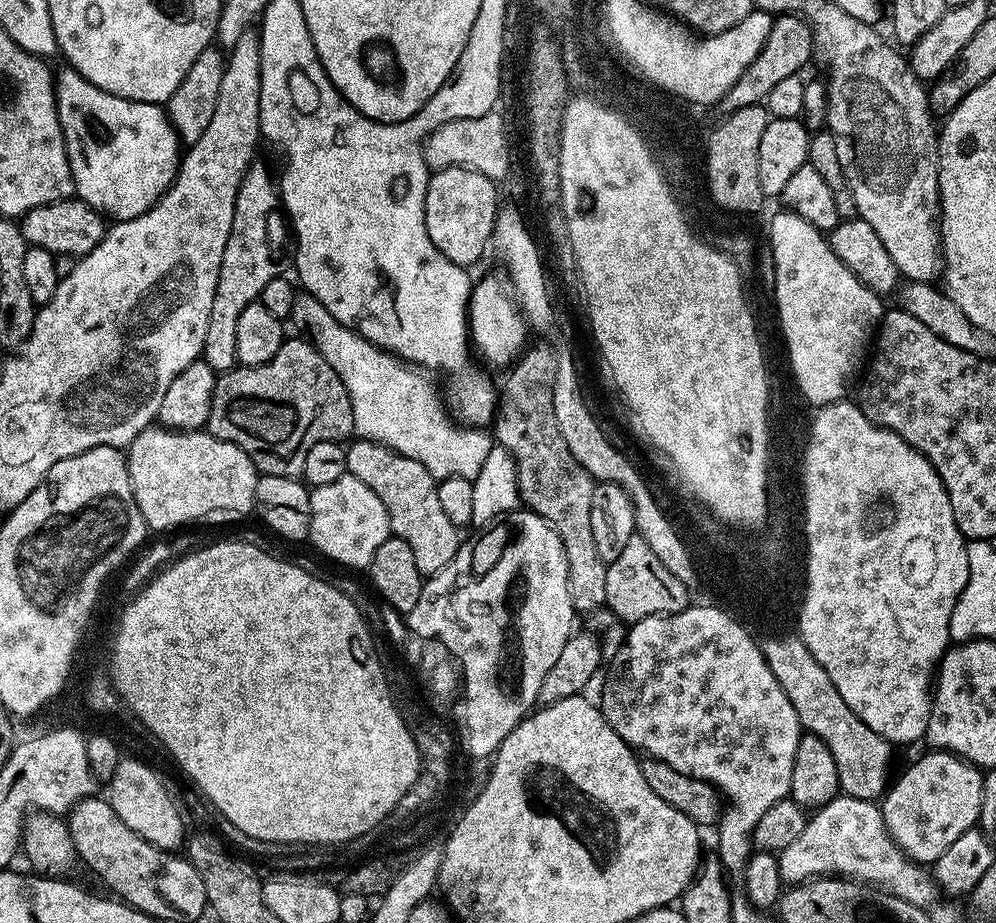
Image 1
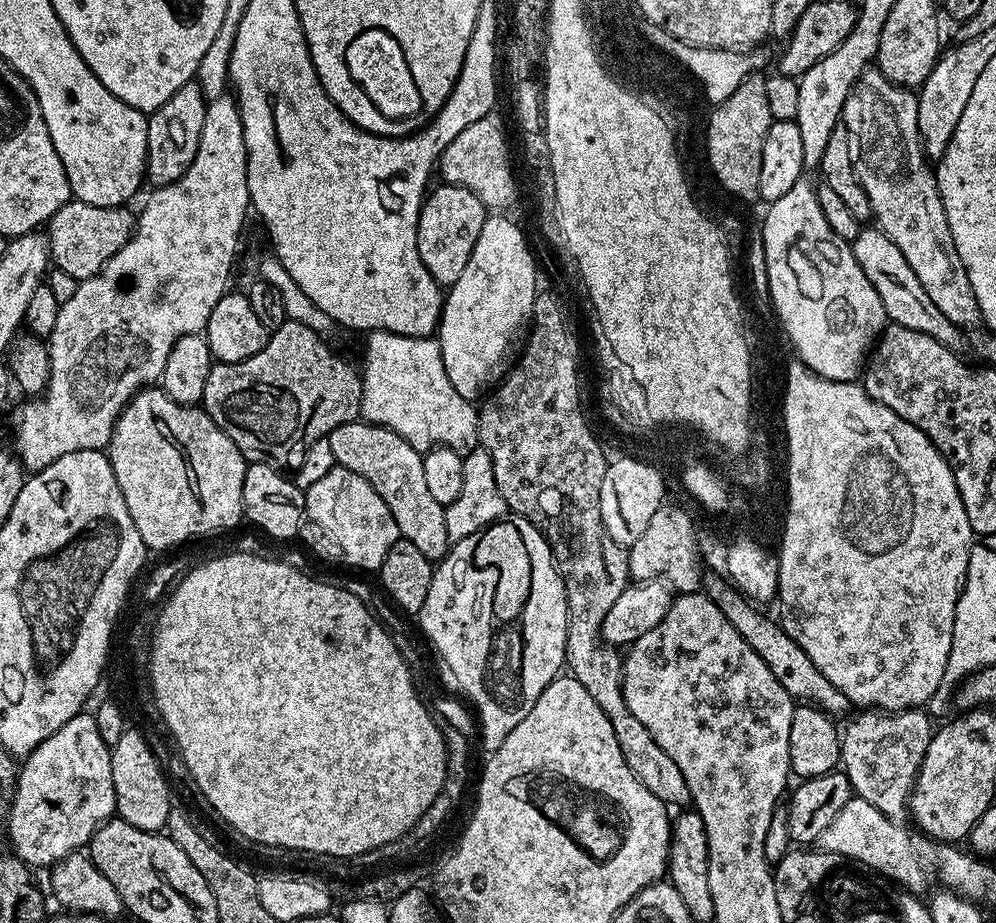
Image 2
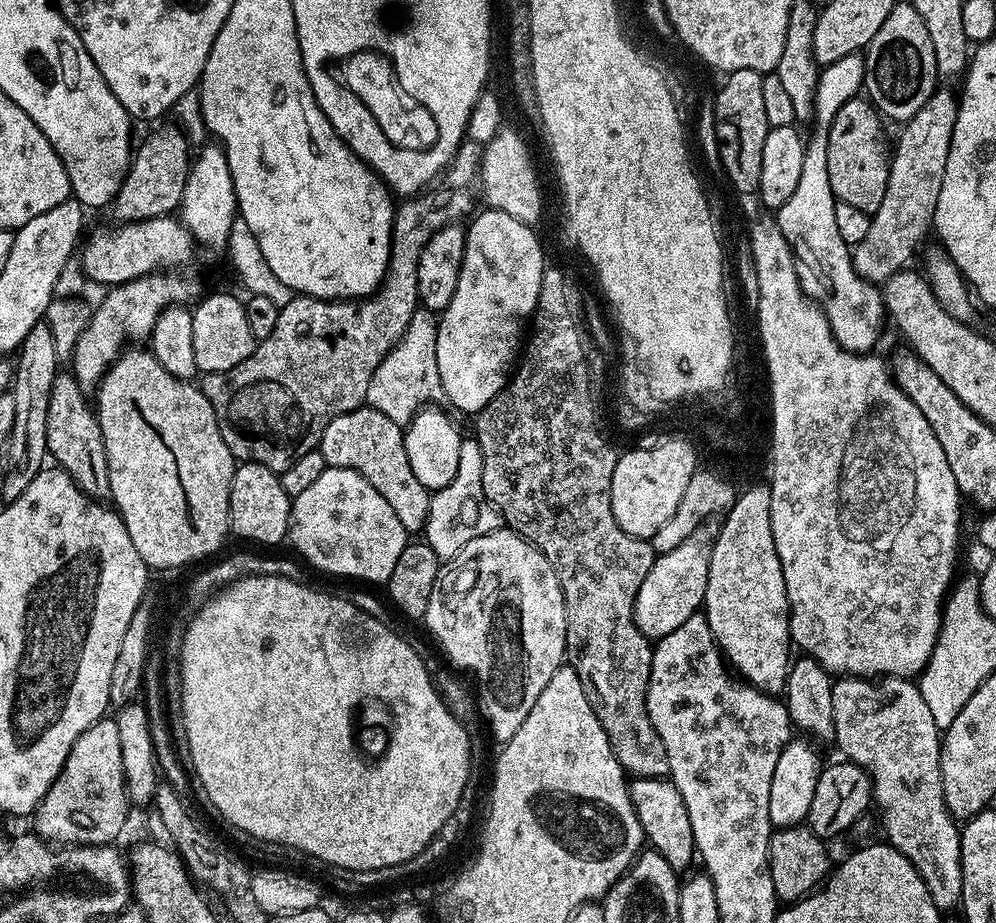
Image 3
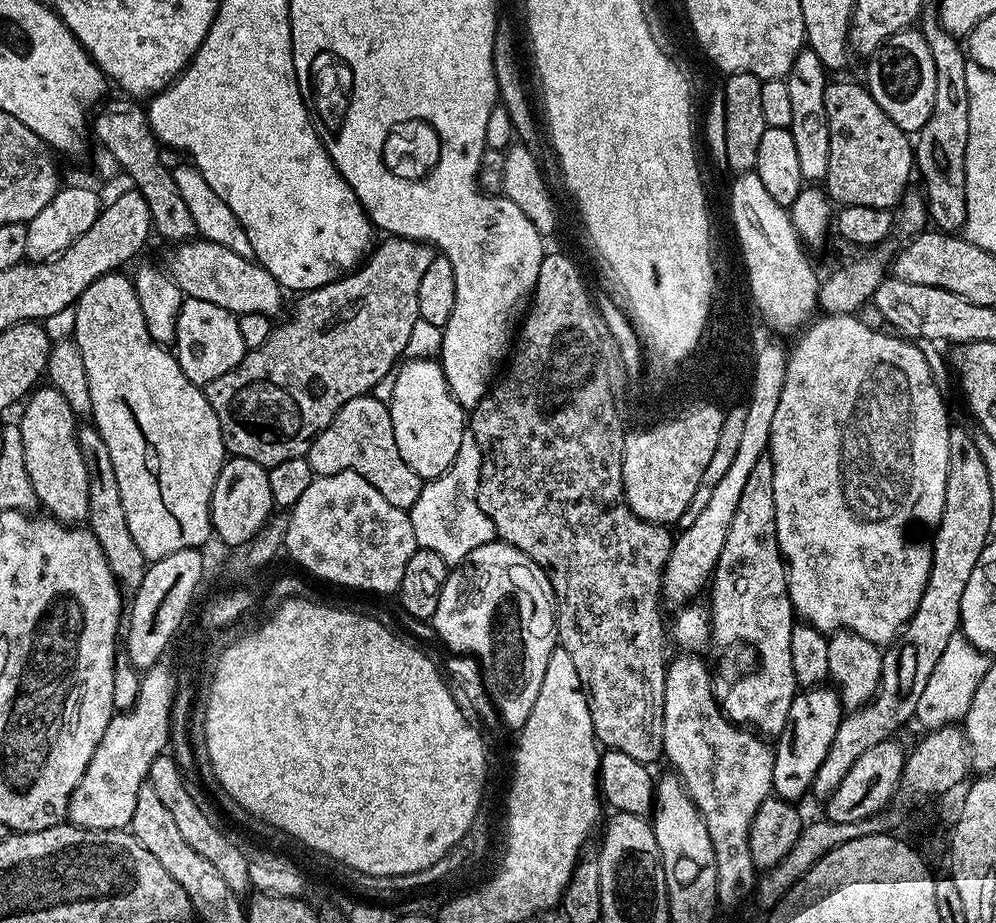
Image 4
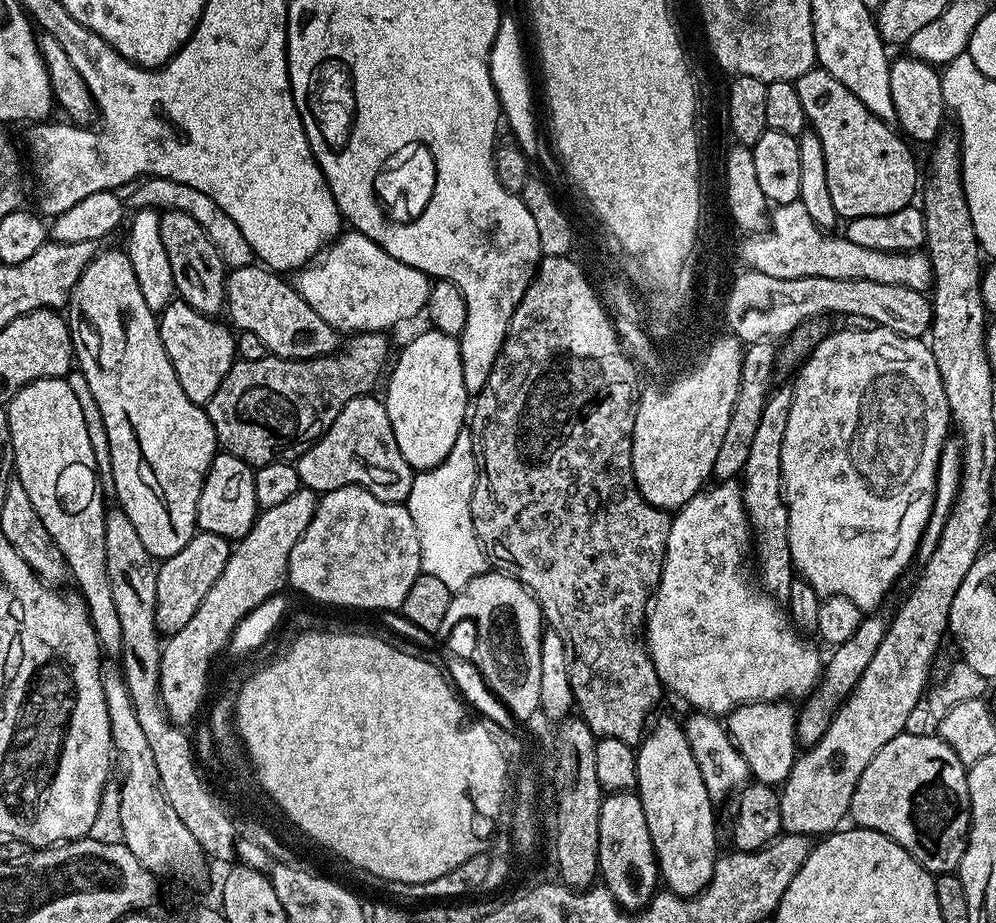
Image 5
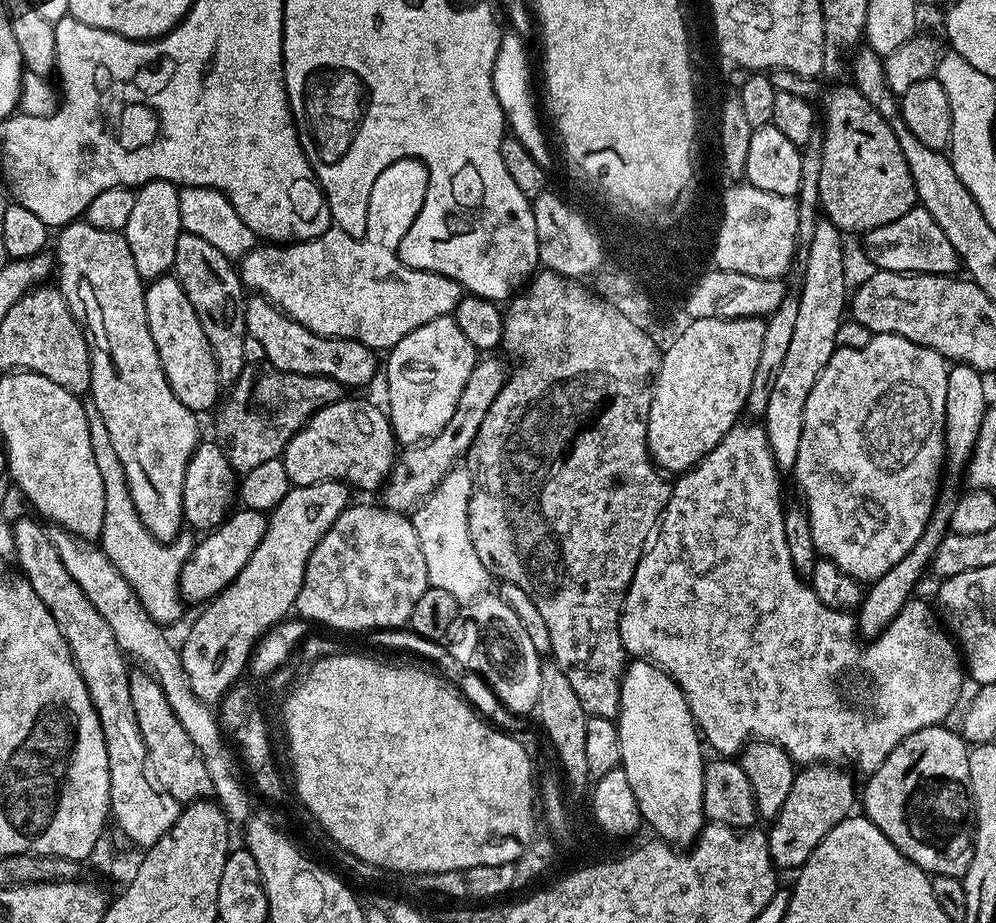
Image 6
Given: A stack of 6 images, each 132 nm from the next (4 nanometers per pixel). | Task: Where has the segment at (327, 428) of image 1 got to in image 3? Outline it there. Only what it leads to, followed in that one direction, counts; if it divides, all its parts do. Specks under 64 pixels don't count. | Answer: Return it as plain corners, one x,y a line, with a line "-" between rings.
464,139
460,144
460,149
454,154
454,158
448,163
446,171
439,177
438,182
425,188
423,192
416,193
415,196
401,199
395,205
392,213
392,253
388,259
388,272
384,276
383,284
371,296
358,300
319,300
313,296
293,295
292,300
286,302
286,306
281,308
278,314
278,323
274,326
273,332
270,333
270,338
259,341
256,349
250,354
250,358
246,358
246,362
238,362
238,366
234,366
234,370
203,373
202,379
204,381
199,381
198,387
204,393
204,397
214,406
214,414
218,418
218,430
222,434
222,442
226,442
226,446
231,450
237,461
261,464
269,468
271,472
282,473
290,466
294,466
294,462
298,462
298,458
302,458
302,454
319,449
322,434
326,430
326,426
334,418
352,412
355,408
365,407
368,391
370,390
370,378
374,378
374,370
378,370
382,358
386,358
386,354
390,349
404,337
404,331
408,329
412,321
412,315
416,313
420,298
416,289
418,286
418,258
422,258
422,250
426,250
426,242
430,242
430,238
434,233
442,230
447,224
455,224
463,221
463,216
469,215
468,217
471,217
473,215
472,207
475,206
476,200
478,204
478,181
483,153
484,145
479,144
477,140

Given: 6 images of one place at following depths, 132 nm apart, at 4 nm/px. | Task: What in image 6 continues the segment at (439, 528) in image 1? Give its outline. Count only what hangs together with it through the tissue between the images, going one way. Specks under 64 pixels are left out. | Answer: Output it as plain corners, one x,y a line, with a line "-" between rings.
342,398
319,408
290,438
282,459
293,485
313,484
323,480
343,480
356,488
384,487
398,455
398,441
383,407
368,400

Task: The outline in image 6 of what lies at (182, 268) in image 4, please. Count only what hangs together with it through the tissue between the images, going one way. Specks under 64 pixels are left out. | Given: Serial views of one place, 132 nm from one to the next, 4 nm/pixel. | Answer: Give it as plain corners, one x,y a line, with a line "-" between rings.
259,294
247,297
244,305
244,326
248,335
258,338
262,350
266,350
266,361
279,372
293,372
294,374
310,374
311,376
328,376
341,384
345,389
360,388
368,384
376,376
376,356
373,349
367,348
357,340
340,340
337,336
316,336
309,328
292,320
281,308
271,304

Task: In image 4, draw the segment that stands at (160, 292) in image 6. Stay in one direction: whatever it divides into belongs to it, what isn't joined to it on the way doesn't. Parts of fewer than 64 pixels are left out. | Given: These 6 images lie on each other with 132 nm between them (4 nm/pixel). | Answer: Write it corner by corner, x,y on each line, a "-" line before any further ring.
185,299
178,316
174,355
182,366
182,374
186,374
190,382
206,386
214,382
214,378
222,378
222,374
234,370
238,362
242,362
245,351
236,313
222,310
222,306
214,306
214,302

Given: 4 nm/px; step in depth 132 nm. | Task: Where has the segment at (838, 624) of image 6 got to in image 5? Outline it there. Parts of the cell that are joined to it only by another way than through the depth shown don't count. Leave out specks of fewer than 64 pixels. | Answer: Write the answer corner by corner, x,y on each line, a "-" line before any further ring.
721,480
705,487
694,498
690,498
690,502
686,502
681,508
675,509
674,515
671,517
660,583
654,589
654,595
651,597
644,617
642,639
650,658
654,662
654,670
658,674
661,685
667,691
669,688
674,695
681,696
689,704
689,709
706,712
709,716
717,718
727,717
728,713
733,712
738,706
753,704
759,700
788,700
793,698
792,696
803,698
820,683
822,675
822,656
820,660
819,650
808,641
811,639
807,635
798,631
787,611
767,592
758,587
757,581
754,579
753,569
752,572
748,569
747,560
750,560
750,549
753,544
752,525
748,522
748,512
744,508
743,487
736,480

